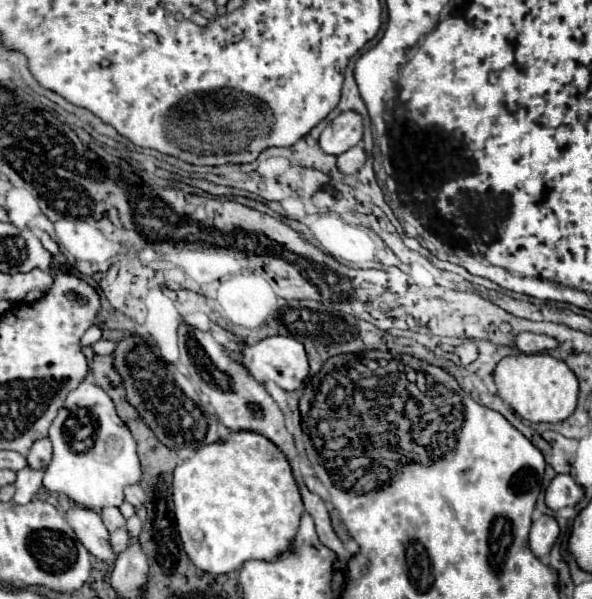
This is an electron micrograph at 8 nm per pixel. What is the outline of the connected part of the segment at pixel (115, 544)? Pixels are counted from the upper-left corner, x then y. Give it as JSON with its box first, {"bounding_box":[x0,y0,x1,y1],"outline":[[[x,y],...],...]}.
{"bounding_box":[109,528,129,554],"outline":[[[125,528],[113,530],[113,532],[109,534],[109,538],[111,538],[111,548],[115,550],[115,554],[123,552],[123,550],[127,548],[127,544],[129,544],[129,532],[127,532]]]}

